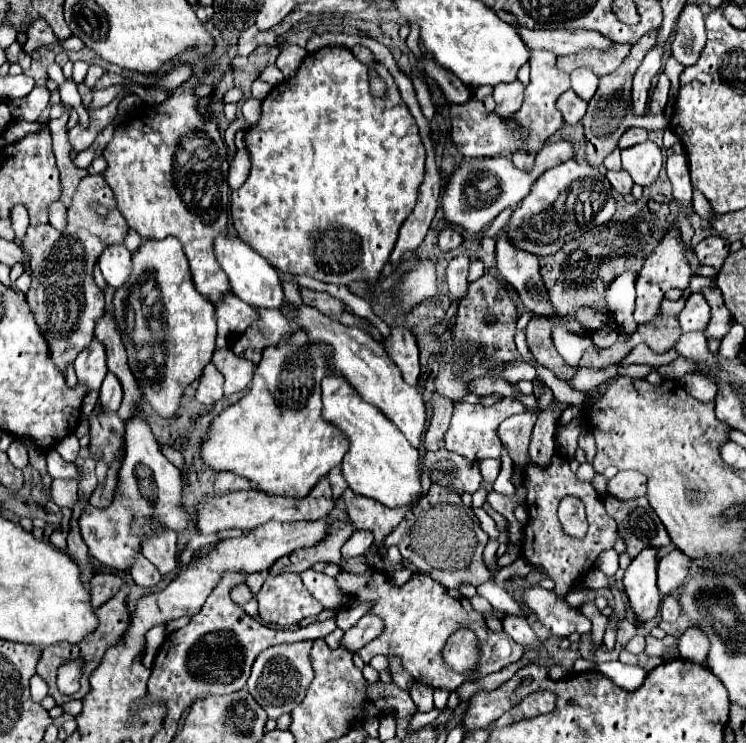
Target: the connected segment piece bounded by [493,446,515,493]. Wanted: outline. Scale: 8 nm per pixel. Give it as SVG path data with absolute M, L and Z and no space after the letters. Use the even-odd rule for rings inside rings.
M503 446L501 448L501 462L503 462L503 466L501 466L501 472L499 472L499 476L497 476L497 480L495 480L495 484L493 484L493 490L496 492L507 492L507 490L515 490L515 486L511 484L511 472L513 472L513 460L511 460L511 456L509 456L509 450Z

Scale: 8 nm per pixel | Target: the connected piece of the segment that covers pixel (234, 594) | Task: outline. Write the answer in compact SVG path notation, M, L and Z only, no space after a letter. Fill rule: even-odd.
M239 584L231 590L230 597L235 603L244 605L252 598L252 592L245 584Z

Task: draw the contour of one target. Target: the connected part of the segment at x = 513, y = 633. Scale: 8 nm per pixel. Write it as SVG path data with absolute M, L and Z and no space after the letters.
M505 614L501 618L501 624L503 624L503 630L519 644L523 646L529 646L529 648L537 648L541 650L541 654L545 654L545 650L541 648L541 642L539 638L535 636L533 628L529 626L529 622L523 618L523 616L513 616L513 614Z

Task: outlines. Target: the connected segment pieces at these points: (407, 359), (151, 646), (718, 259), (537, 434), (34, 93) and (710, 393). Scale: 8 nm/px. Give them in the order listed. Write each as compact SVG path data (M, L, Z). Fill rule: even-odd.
M397 326L391 328L391 336L385 340L385 350L399 366L403 380L411 386L417 386L419 380L419 350L411 330Z
M155 626L151 628L149 632L145 635L146 646L145 646L145 656L143 658L143 665L147 668L152 668L155 656L161 644L163 644L163 638L165 638L165 626Z
M709 236L705 240L701 240L693 252L695 256L699 258L699 262L707 264L707 266L713 266L713 268L721 268L725 258L729 256L729 242L723 238L723 236Z
M545 408L541 410L533 436L531 436L531 444L529 444L529 456L533 462L537 462L541 468L549 464L549 458L555 454L555 442L553 442L553 428L557 418L561 416L563 410L559 408Z
M35 86L25 98L19 100L11 100L9 108L13 118L23 118L27 122L35 122L39 120L41 112L47 108L49 104L49 90L45 86Z
M689 372L681 378L681 386L699 402L711 402L717 394L717 386L713 386L713 382L709 382L703 374L697 372Z

